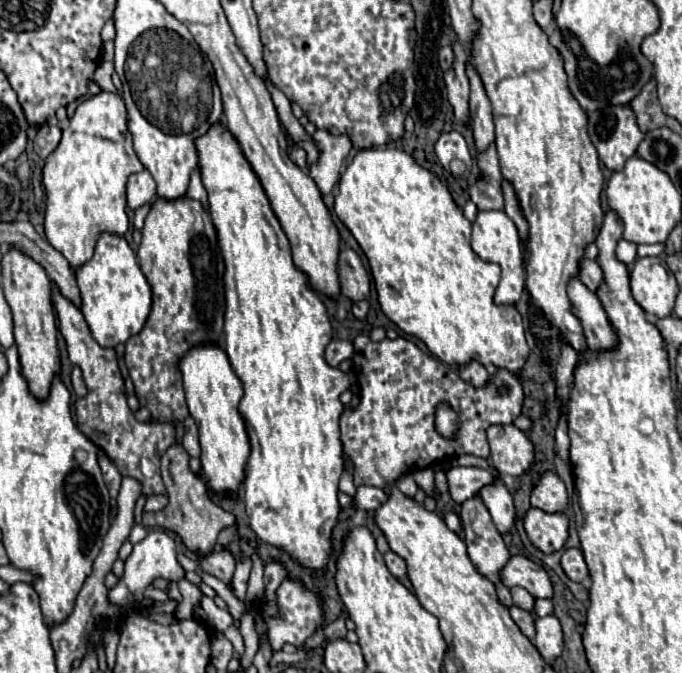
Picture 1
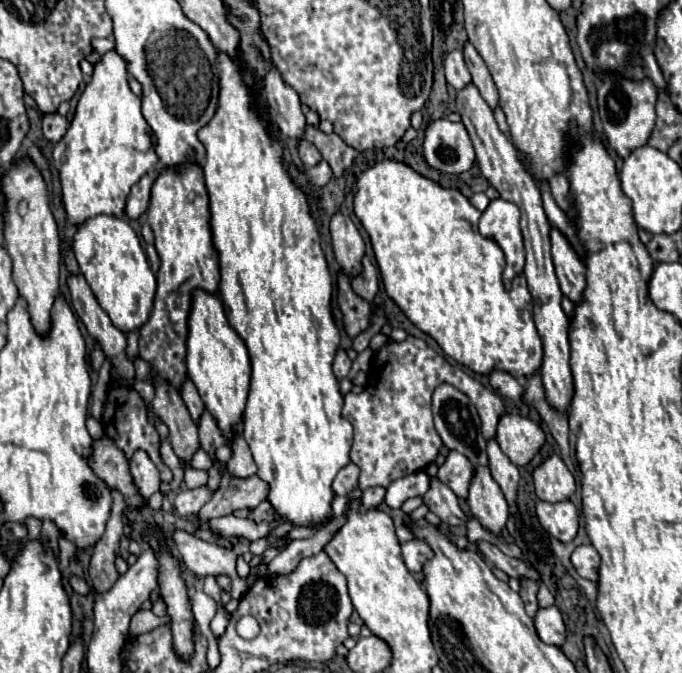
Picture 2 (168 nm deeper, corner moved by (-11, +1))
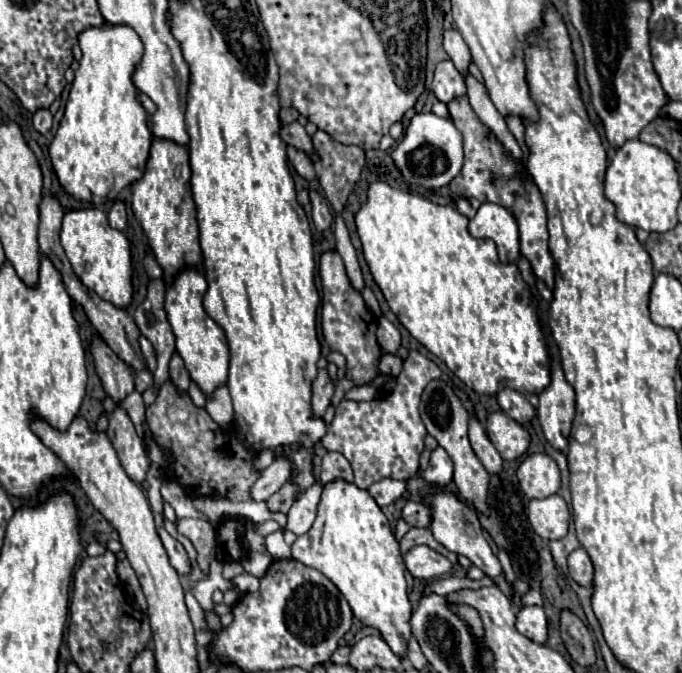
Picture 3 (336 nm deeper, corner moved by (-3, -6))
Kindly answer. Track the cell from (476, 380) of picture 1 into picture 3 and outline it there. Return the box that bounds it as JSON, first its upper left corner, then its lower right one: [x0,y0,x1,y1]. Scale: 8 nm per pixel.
[496,388,536,424]

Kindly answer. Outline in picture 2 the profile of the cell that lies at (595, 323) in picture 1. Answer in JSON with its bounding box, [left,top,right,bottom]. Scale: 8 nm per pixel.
[552,227,586,303]

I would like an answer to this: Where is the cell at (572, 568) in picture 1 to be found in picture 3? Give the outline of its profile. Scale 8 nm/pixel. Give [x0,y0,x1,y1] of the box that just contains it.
[568,548,594,586]

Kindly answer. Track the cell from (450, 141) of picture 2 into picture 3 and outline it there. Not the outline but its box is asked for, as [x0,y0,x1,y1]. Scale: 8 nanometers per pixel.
[392,112,462,188]

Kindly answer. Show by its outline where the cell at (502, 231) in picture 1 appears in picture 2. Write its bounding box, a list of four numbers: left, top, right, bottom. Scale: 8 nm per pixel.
[480,199,524,285]

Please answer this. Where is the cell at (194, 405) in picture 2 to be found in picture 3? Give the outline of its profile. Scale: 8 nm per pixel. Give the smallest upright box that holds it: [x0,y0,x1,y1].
[170,354,190,394]

